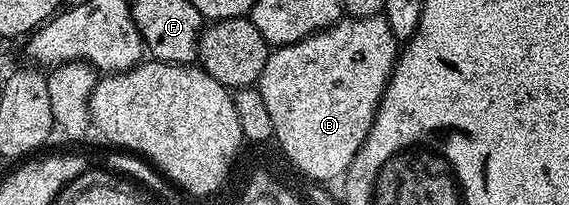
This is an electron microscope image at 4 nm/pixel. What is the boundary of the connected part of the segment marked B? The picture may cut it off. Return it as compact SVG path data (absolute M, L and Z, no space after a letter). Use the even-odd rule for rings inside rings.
M344 16L329 28L319 30L305 40L297 40L288 46L276 46L268 53L265 72L261 72L257 88L273 120L274 141L279 142L284 156L304 174L304 179L327 184L330 178L342 179L346 175L361 144L365 144L369 136L375 113L379 111L379 102L400 53L400 39L396 38L393 28L389 28L383 16Z

